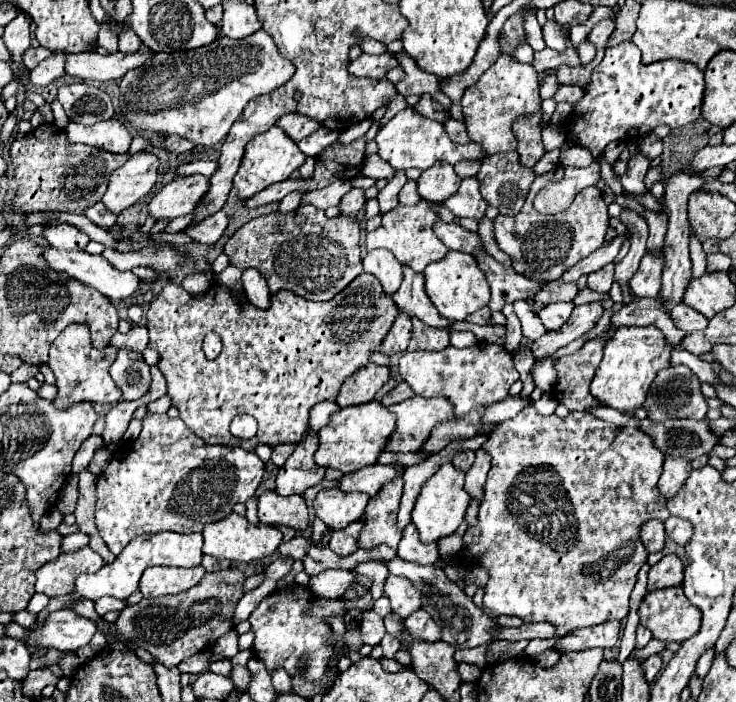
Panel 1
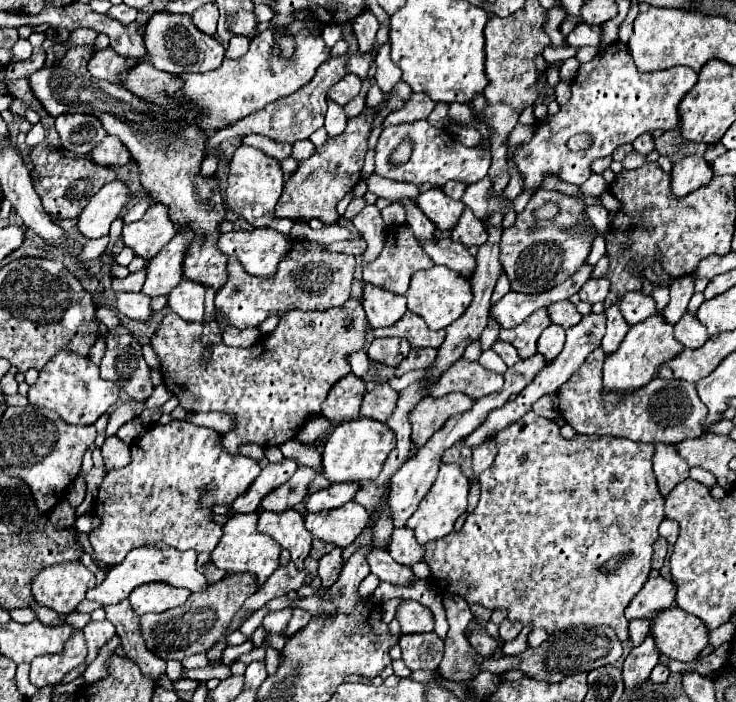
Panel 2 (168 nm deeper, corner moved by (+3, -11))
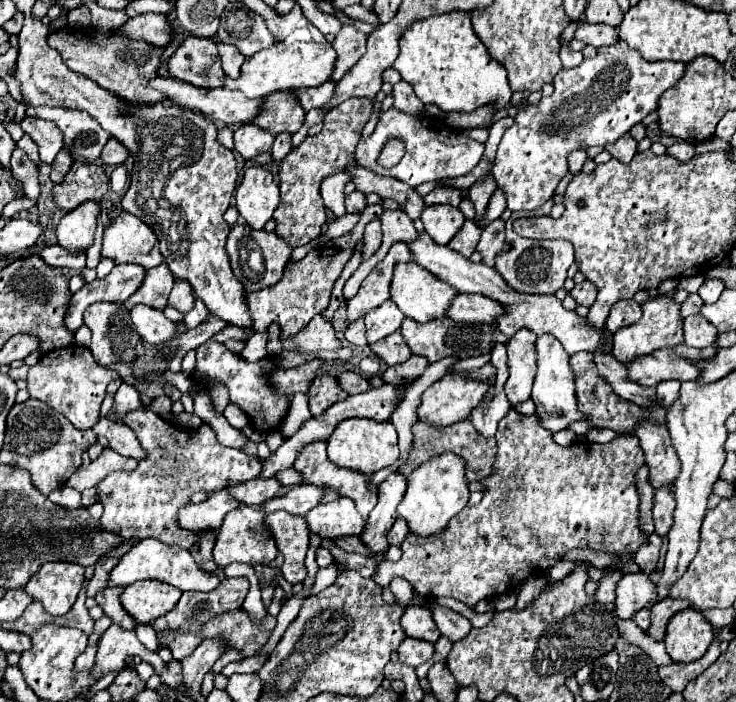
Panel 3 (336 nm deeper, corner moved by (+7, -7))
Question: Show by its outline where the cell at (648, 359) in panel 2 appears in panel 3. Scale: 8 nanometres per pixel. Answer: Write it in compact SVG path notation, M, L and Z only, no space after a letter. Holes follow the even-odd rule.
M671 295L665 297L649 297L641 303L641 319L633 325L627 325L619 329L613 335L613 357L619 359L623 365L627 365L631 359L651 353L655 349L663 347L675 347L683 341L683 317L681 317L681 305L673 301Z

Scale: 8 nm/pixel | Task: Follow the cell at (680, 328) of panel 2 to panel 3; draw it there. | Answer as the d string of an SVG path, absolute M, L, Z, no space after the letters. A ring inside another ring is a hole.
M691 315L691 317L685 317L685 345L687 347L711 347L717 339L717 329L703 317L703 315Z

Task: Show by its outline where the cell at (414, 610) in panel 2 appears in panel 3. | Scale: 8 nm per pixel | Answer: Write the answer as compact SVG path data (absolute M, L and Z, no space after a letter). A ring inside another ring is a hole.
M407 605L405 615L401 619L401 627L407 633L407 637L413 637L413 639L435 643L441 637L439 629L435 627L435 621L431 619L431 611L427 611L427 607Z

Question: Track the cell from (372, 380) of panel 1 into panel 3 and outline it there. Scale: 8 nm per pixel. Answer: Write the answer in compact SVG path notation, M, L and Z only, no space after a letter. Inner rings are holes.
M321 375L321 377L313 379L307 397L309 397L309 411L313 417L317 417L323 411L327 411L333 403L337 403L339 399L345 399L347 393L341 391L335 377Z

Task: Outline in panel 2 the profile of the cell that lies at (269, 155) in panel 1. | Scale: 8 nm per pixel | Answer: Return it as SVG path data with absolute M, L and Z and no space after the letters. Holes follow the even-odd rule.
M241 145L235 151L229 163L229 183L225 189L225 205L229 211L247 219L253 227L273 227L283 233L289 233L293 227L293 221L277 219L273 211L279 201L281 189L283 189L283 169L277 159L247 145Z

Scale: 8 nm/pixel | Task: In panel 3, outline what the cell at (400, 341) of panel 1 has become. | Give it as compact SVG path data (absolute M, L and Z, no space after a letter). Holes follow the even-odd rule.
M395 331L395 333L387 335L379 343L373 343L371 351L379 359L383 359L387 365L397 365L397 363L403 363L403 361L407 361L411 357L411 351L409 351L401 331Z

